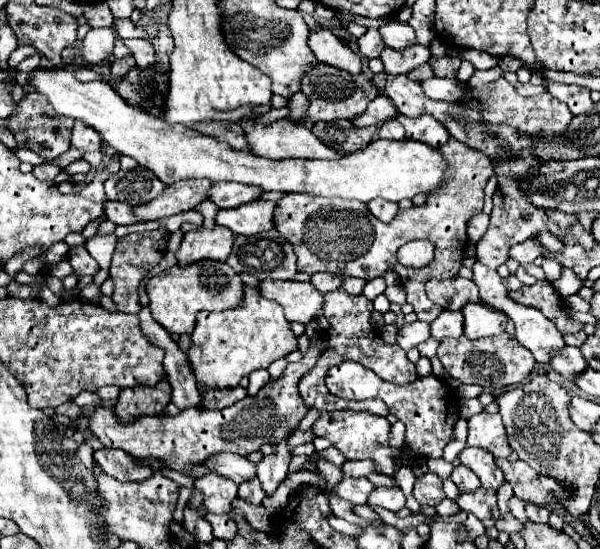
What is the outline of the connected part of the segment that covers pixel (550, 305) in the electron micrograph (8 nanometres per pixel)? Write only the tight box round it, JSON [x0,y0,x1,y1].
[508,281,584,333]

